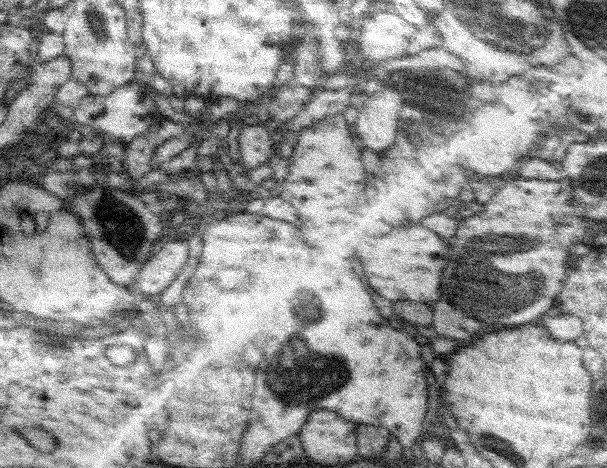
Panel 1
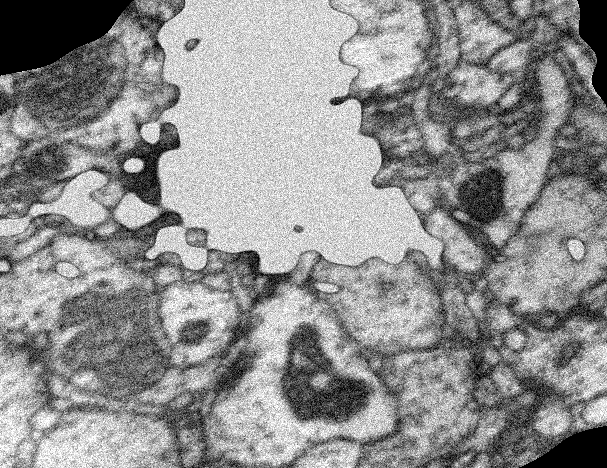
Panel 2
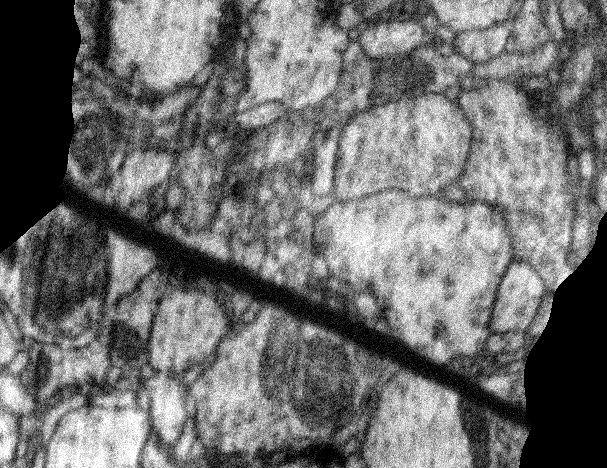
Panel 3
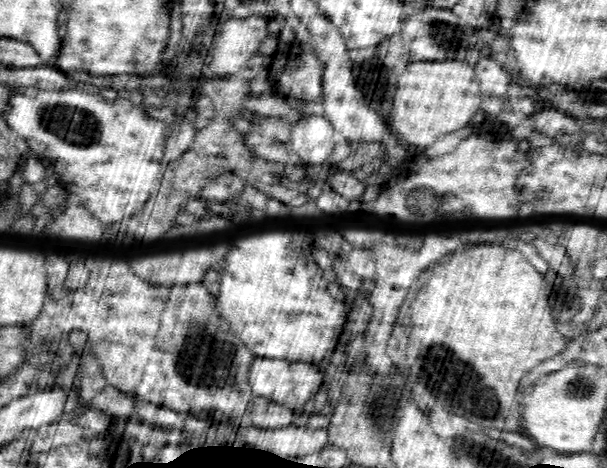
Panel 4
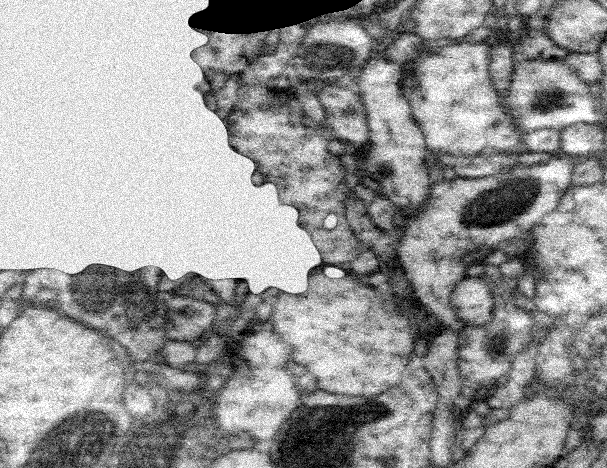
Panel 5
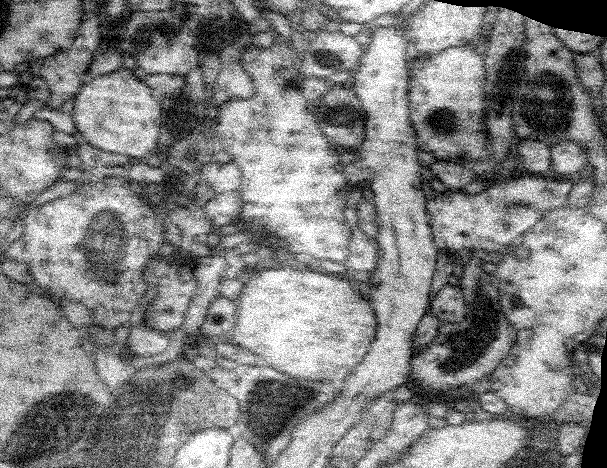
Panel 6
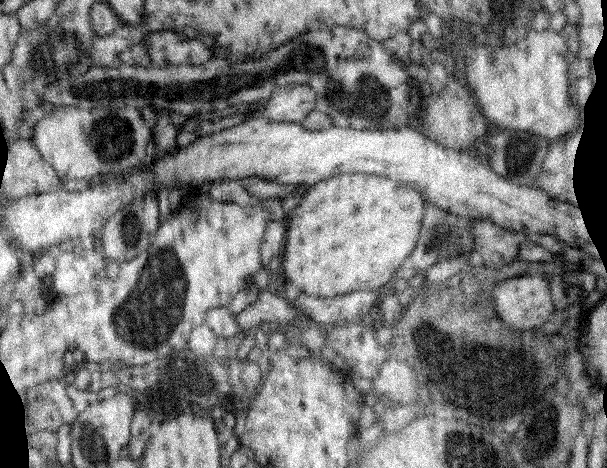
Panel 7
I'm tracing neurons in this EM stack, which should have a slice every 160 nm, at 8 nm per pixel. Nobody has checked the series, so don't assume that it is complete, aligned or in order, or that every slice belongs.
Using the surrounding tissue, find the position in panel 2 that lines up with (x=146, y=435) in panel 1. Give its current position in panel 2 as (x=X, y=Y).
(x=492, y=416)

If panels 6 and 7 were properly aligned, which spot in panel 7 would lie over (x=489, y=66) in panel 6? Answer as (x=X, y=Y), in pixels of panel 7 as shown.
(x=53, y=109)

